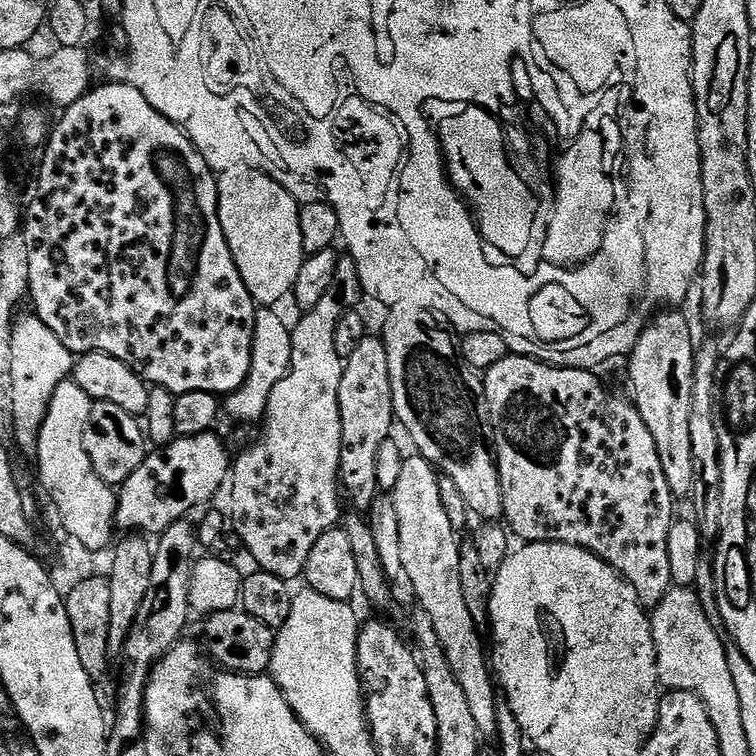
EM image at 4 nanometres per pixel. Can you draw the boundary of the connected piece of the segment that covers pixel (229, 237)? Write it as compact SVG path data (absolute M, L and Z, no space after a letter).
M250 164L234 166L232 170L219 173L216 189L218 190L218 214L230 254L250 290L253 300L260 306L276 306L280 299L291 297L292 288L298 282L298 270L302 270L306 255L302 246L302 233L299 226L301 205L274 178Z

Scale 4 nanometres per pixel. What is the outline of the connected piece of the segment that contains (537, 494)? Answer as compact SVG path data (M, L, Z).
M515 354L502 358L498 366L490 366L490 370L483 373L490 440L494 445L496 465L500 471L502 502L504 503L503 519L508 520L507 527L511 535L521 536L521 541L569 544L585 548L586 551L602 558L636 591L636 599L644 605L645 609L651 610L662 602L662 598L674 586L667 550L667 539L670 538L670 530L674 521L674 515L672 515L674 497L666 482L666 470L662 470L662 458L658 458L658 446L654 446L654 438L650 435L646 422L642 422L642 414L638 414L635 403L627 395L619 396L618 393L604 388L603 382L596 375L597 373L592 370L558 368L555 364L545 364L544 361L534 360L531 356Z

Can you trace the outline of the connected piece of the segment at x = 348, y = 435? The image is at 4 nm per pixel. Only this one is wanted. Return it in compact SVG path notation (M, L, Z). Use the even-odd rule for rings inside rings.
M379 335L365 336L358 350L354 350L354 354L344 360L338 402L342 418L340 479L343 487L375 489L378 446L382 446L382 442L393 435L392 424L394 428L390 362L386 358L386 346Z

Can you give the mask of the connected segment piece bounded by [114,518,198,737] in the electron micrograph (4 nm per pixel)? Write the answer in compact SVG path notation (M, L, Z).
M185 518L174 522L164 532L159 533L154 544L154 570L150 570L150 590L146 590L146 599L142 602L142 610L138 610L138 618L132 627L132 633L128 636L128 647L123 649L122 656L128 659L128 664L124 670L124 681L120 684L121 702L118 712L121 715L117 724L114 724L120 732L133 732L140 737L144 732L144 694L148 686L148 678L152 675L152 669L156 667L156 661L168 653L175 644L181 643L184 627L188 624L190 617L190 582L192 581L192 570L194 561L198 553L198 532L192 529L191 519Z

